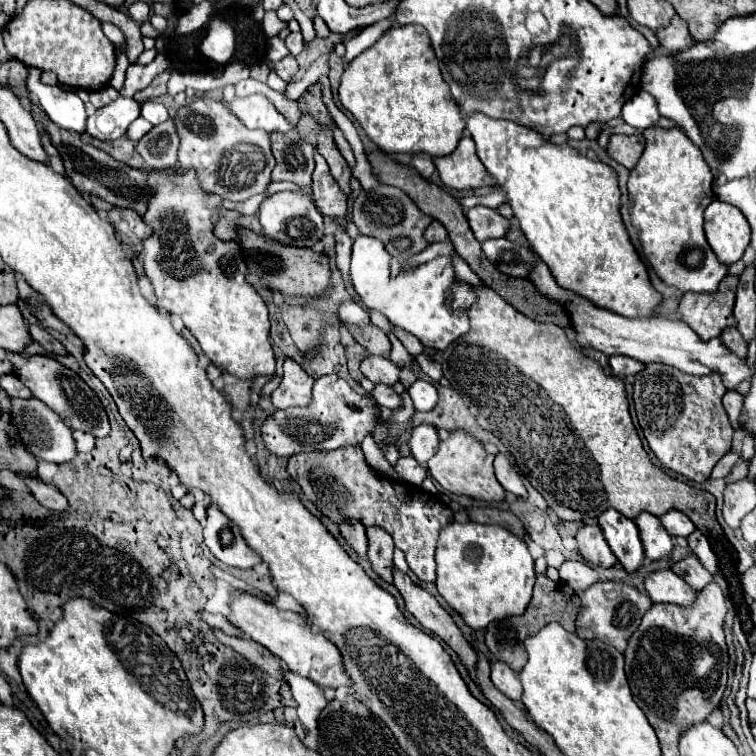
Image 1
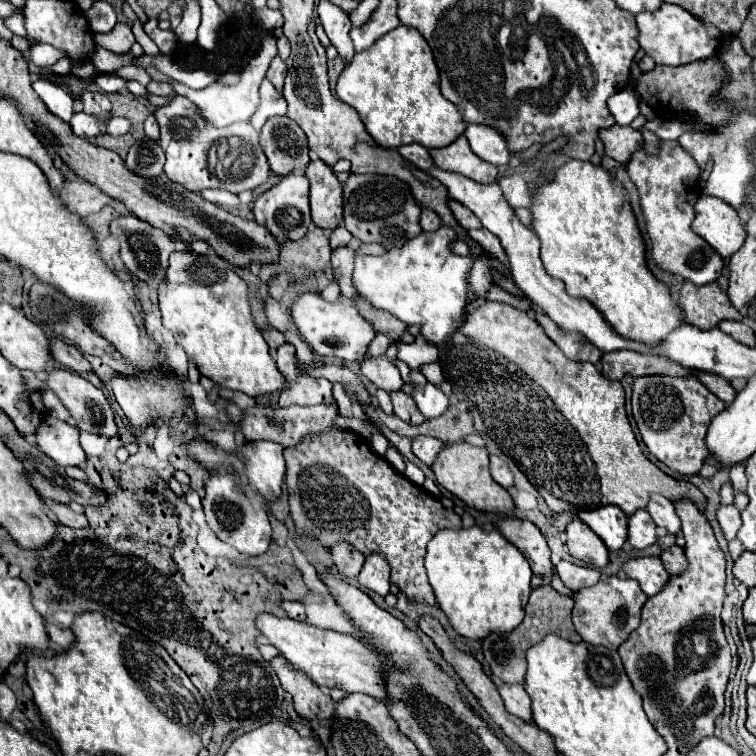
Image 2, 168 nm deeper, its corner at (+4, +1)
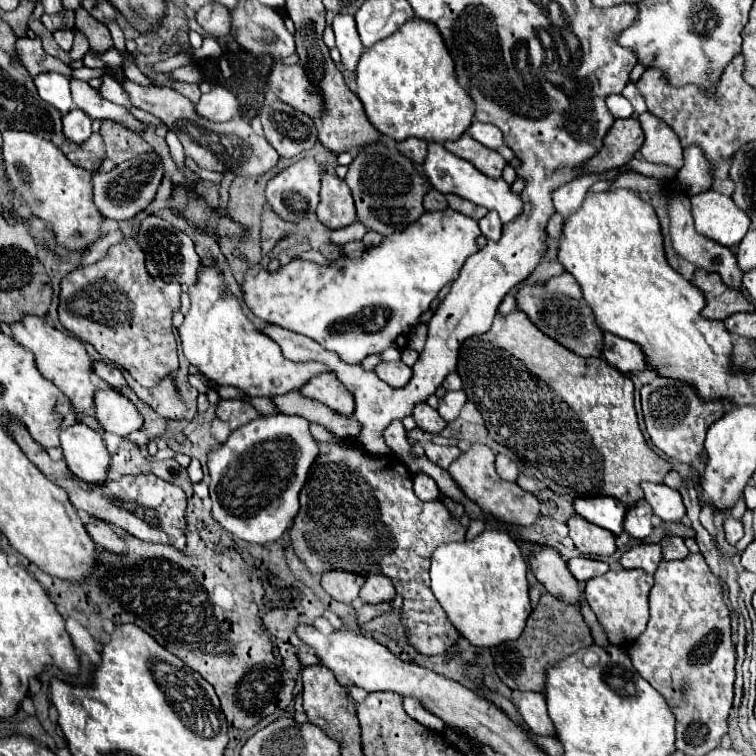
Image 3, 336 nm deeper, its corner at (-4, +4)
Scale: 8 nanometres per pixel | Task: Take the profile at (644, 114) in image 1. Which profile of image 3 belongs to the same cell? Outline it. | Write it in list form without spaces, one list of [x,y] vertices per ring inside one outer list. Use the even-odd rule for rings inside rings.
[[[609,95],[607,97],[607,107],[613,113],[613,117],[621,117],[621,119],[633,117],[633,113],[635,113],[631,103],[623,95]]]

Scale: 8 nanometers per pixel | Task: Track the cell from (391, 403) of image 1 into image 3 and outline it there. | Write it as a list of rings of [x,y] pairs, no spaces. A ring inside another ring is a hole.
[[[427,403],[415,405],[413,419],[415,419],[415,423],[417,423],[419,429],[429,431],[429,433],[441,433],[443,427],[445,427],[445,421],[441,419],[441,415],[433,407],[429,407]]]

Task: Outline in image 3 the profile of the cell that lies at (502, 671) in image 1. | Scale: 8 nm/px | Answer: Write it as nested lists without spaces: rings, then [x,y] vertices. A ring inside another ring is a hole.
[[[523,691],[517,703],[517,709],[523,717],[523,721],[529,725],[529,729],[537,735],[555,735],[553,723],[547,715],[547,705],[543,693],[535,691]]]

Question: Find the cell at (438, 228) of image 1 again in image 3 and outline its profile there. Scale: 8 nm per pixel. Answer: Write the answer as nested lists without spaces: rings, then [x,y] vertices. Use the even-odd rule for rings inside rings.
[[[429,189],[425,199],[423,199],[423,205],[425,205],[425,211],[443,211],[447,209],[447,201],[445,201],[445,195],[435,191],[435,189]]]

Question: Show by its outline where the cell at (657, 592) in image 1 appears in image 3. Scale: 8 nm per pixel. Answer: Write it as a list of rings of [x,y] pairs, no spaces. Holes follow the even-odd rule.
[[[635,545],[627,553],[623,553],[619,563],[625,569],[643,569],[645,573],[653,575],[661,559],[663,559],[663,551],[659,545]]]

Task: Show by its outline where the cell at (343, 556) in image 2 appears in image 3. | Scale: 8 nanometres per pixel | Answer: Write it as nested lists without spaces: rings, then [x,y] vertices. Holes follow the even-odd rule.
[[[327,571],[323,573],[321,585],[323,589],[341,603],[353,603],[359,597],[359,589],[365,583],[363,575],[347,573],[347,571]]]

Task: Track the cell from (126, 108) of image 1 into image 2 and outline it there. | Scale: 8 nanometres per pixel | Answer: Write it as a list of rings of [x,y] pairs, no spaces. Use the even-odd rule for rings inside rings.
[[[75,112],[73,118],[69,120],[69,126],[71,126],[75,136],[91,140],[91,138],[99,136],[105,130],[105,120],[99,122],[99,120],[95,120],[93,116],[89,116],[85,112]]]

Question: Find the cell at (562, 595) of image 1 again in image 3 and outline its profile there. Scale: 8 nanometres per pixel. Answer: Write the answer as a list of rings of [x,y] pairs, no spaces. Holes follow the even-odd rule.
[[[543,593],[539,605],[531,611],[527,619],[527,627],[519,639],[501,643],[495,649],[495,669],[501,681],[509,689],[517,691],[543,691],[545,687],[545,667],[553,661],[559,661],[583,647],[593,645],[591,629],[583,621],[579,607],[559,601],[557,597]]]

